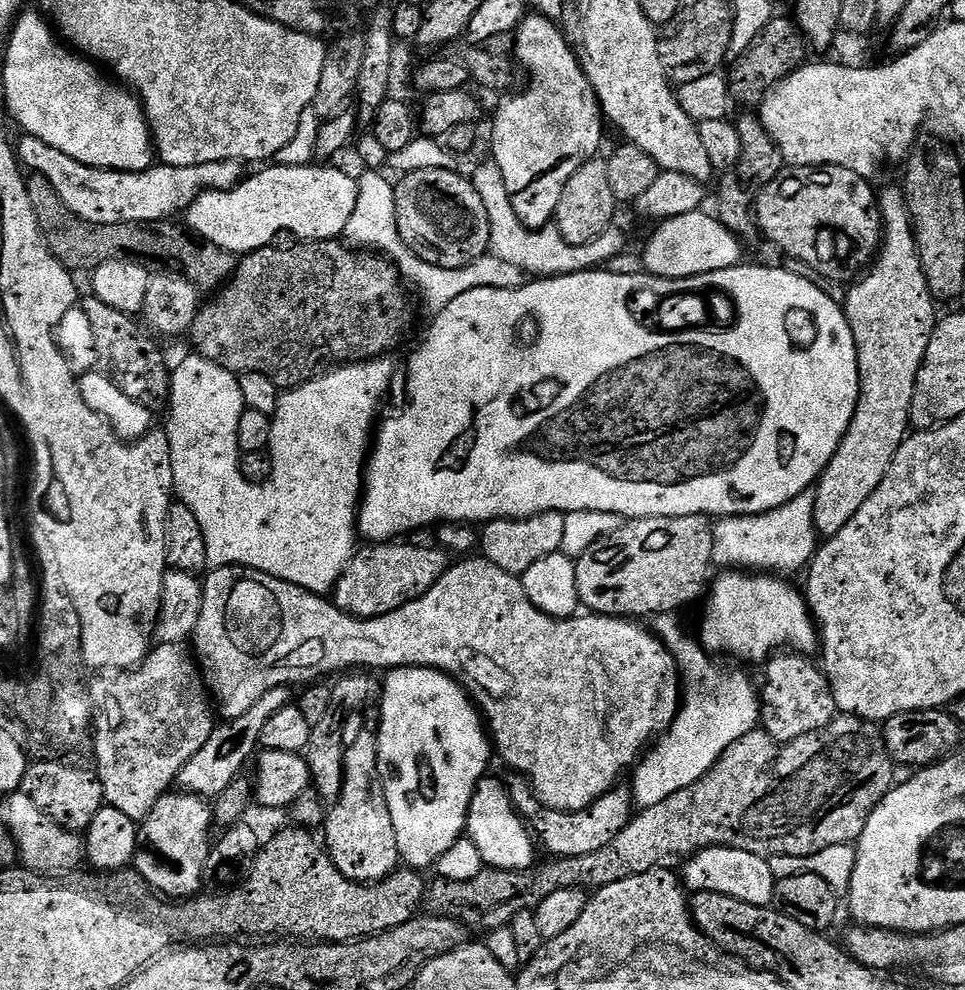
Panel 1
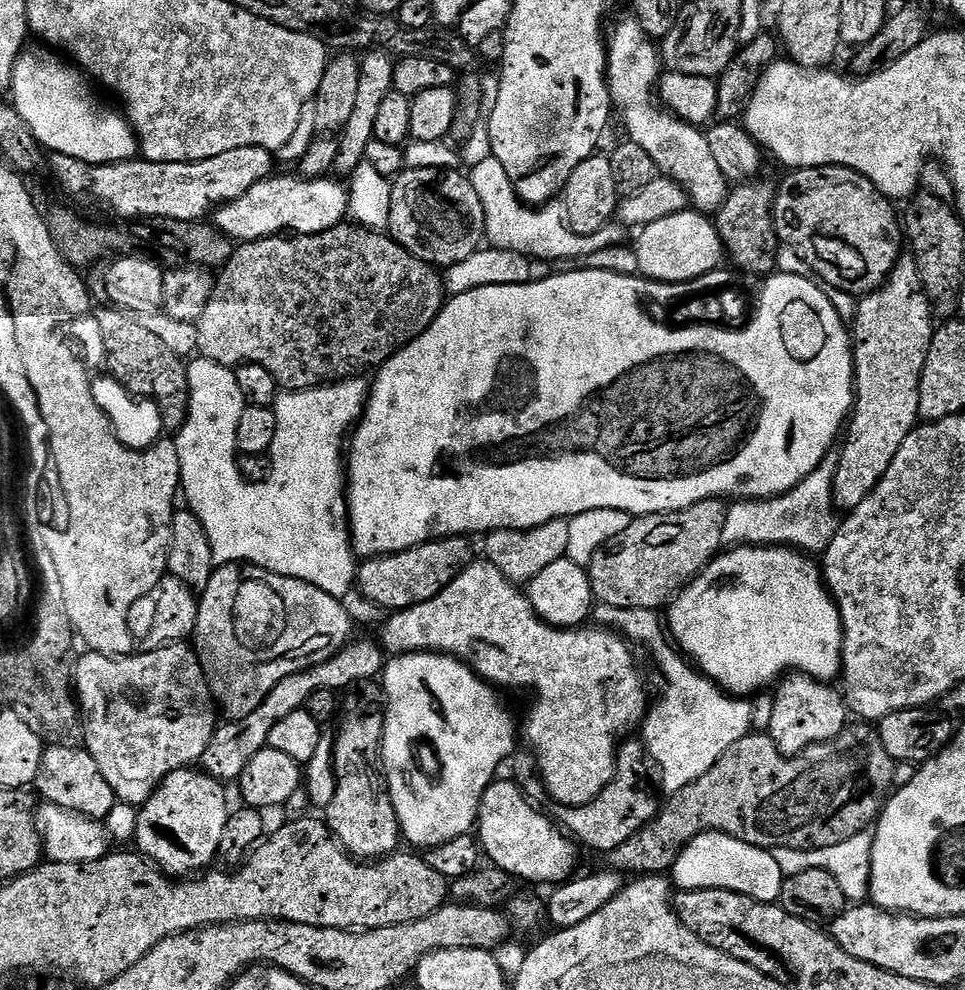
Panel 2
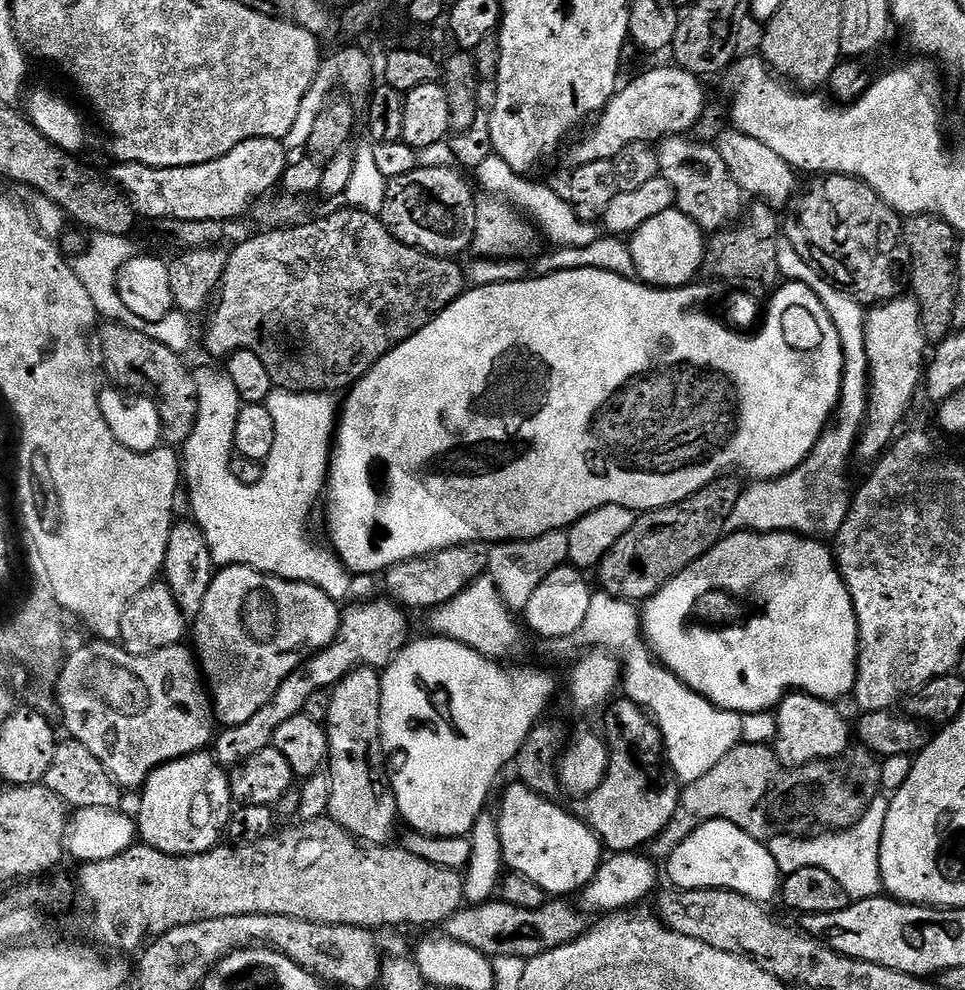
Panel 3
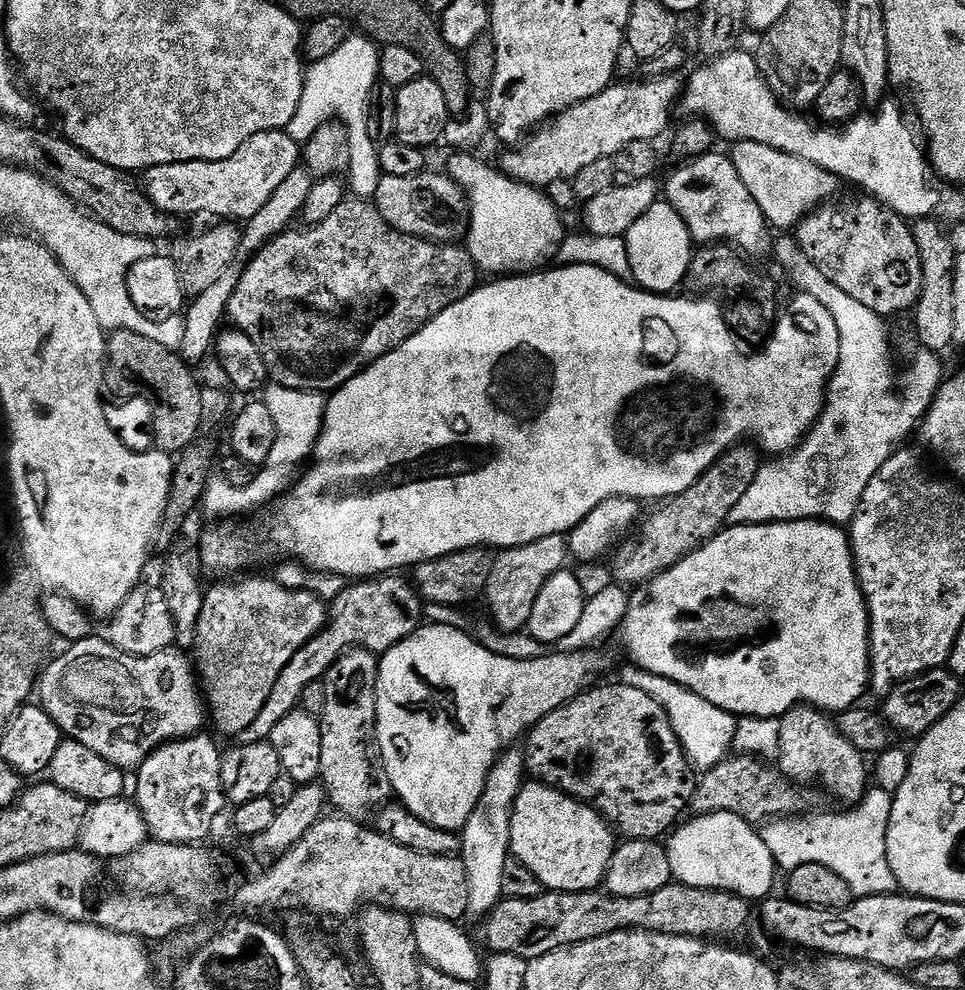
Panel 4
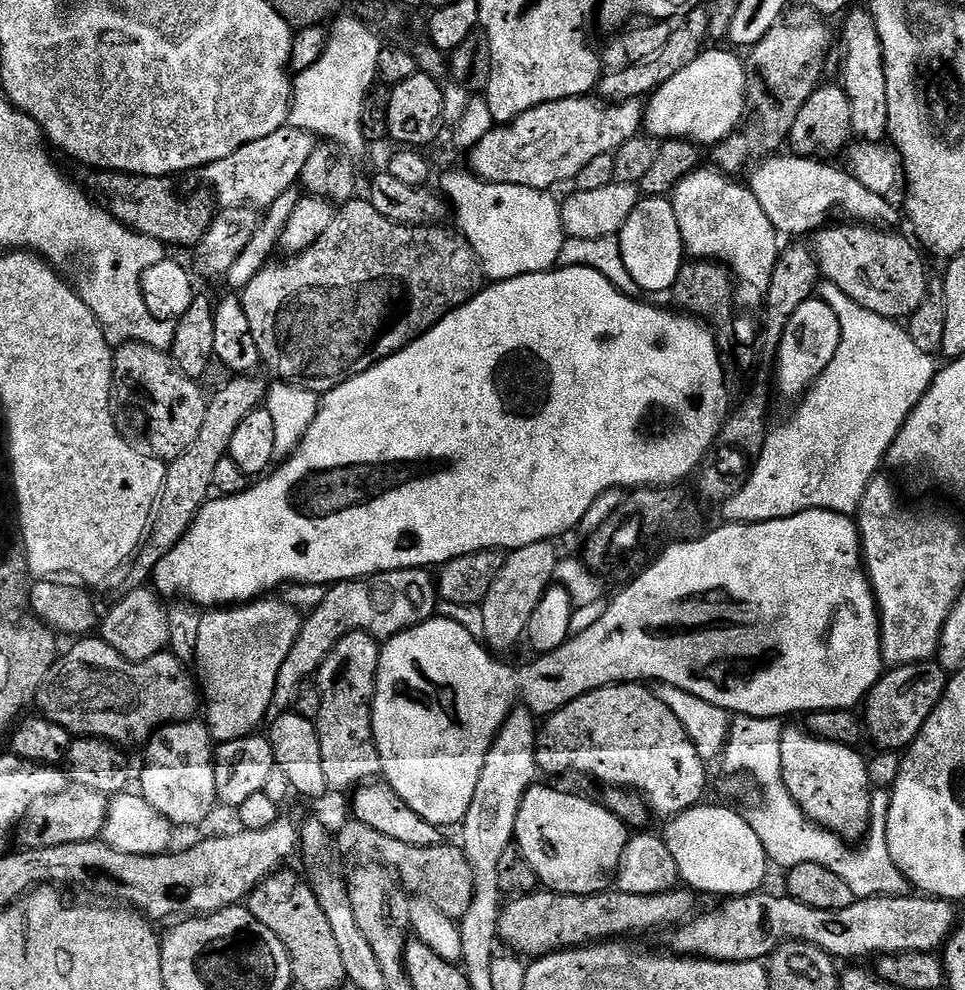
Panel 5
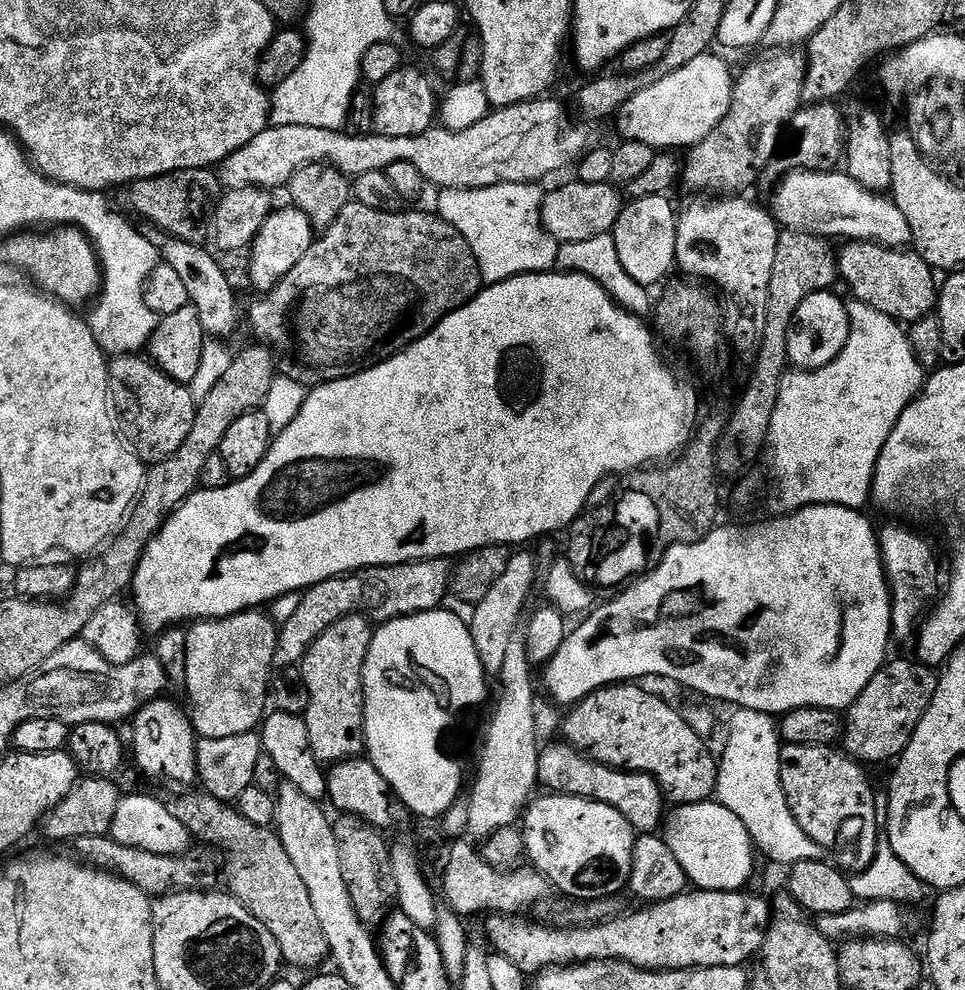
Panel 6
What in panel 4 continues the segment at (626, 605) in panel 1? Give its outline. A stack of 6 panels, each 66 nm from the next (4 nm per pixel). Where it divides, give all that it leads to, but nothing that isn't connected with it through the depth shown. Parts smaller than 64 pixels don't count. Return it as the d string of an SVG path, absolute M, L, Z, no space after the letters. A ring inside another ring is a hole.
M741 442L722 453L714 466L710 466L706 474L694 482L694 486L690 486L690 490L661 503L657 507L660 509L639 525L640 533L633 540L625 539L615 549L610 563L613 581L621 586L643 586L724 531L730 510L742 502L742 497L746 495L746 490L750 490L758 474L762 463L762 456L759 455L761 453L751 443Z

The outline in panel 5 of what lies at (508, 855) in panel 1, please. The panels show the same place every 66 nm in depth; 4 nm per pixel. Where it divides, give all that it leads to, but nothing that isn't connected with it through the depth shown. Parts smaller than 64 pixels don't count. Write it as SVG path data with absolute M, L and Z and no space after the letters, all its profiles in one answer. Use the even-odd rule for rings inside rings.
M533 786L528 789L528 793L522 798L522 806L518 810L518 822L516 823L516 834L514 837L515 847L526 858L526 862L530 866L530 870L534 870L537 881L545 889L553 892L561 892L562 894L574 894L575 896L589 896L595 892L605 891L613 883L614 873L619 869L622 862L622 854L626 850L630 839L630 829L624 821L618 819L610 809L605 808L603 803L592 800L583 800L580 796L567 796L564 792L559 792L556 788L540 788L541 786Z

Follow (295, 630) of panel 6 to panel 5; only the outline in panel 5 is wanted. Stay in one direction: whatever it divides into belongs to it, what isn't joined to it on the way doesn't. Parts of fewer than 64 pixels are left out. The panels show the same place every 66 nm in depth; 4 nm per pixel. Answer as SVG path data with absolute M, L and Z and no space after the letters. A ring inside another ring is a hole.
M403 568L393 572L375 572L372 576L361 576L358 580L341 580L340 583L331 585L325 591L320 604L303 617L298 638L290 646L290 652L286 654L286 662L282 662L282 670L278 670L274 698L270 702L267 719L277 720L283 712L293 707L297 688L309 678L315 677L326 654L330 654L330 650L343 636L351 632L365 632L374 637L377 642L389 640L406 628L413 628L416 624L425 624L426 621L433 619L437 615L436 604L438 605L438 584L433 573L427 568Z

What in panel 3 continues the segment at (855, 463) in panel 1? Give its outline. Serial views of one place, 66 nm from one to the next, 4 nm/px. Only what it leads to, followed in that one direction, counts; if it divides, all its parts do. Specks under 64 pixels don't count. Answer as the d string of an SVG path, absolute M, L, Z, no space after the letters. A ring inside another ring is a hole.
M911 295L897 296L896 299L873 307L867 313L864 322L864 337L866 338L866 350L868 351L868 379L870 381L870 395L868 398L868 418L865 423L854 453L855 459L875 462L884 455L892 446L893 440L898 435L900 423L916 396L916 391L921 391L922 381L926 376L926 352L924 346L926 339L923 332L922 318L920 317L919 302Z

